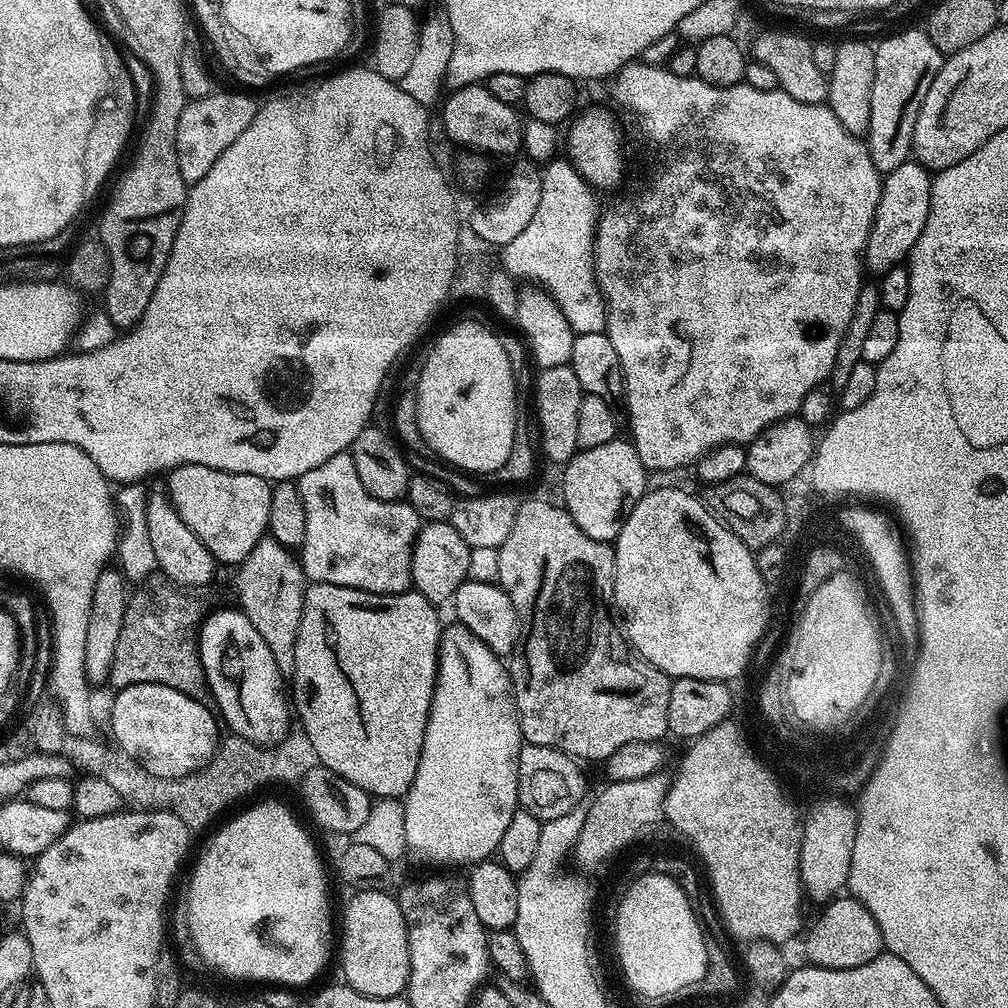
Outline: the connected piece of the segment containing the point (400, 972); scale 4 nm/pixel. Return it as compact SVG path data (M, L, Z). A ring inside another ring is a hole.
M357 891L353 896L344 912L344 933L338 936L343 979L363 996L399 996L407 989L412 969L408 923L402 918L400 901L388 892Z

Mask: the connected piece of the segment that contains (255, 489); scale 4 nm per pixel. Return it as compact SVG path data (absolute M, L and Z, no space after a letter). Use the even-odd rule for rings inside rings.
M180 464L177 468L171 469L167 478L167 491L182 522L186 522L186 526L190 526L190 530L194 530L197 538L208 547L208 553L211 554L212 559L221 565L241 565L269 531L268 519L270 518L273 489L273 485L269 481L258 478L254 474L234 474L226 470L214 470L210 466L201 464Z

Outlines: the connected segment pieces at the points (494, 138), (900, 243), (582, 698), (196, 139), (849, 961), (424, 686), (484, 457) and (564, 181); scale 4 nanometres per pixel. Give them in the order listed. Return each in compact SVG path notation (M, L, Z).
M483 83L467 84L464 88L455 89L451 94L453 96L448 101L443 101L445 104L442 119L445 132L453 145L465 144L468 147L466 149L480 154L521 151L524 126L521 113L513 105L494 98L494 94L490 94L490 90Z
M908 159L898 170L883 177L876 221L872 223L868 245L864 247L864 258L871 271L873 268L876 274L883 274L907 261L914 242L918 242L918 234L922 234L922 226L926 226L931 197L932 176L929 169L915 159Z
M528 500L519 505L516 510L516 517L514 518L514 527L510 529L510 538L506 538L506 542L502 542L502 546L499 548L500 557L498 558L498 574L500 579L498 581L501 588L509 596L514 594L514 598L518 598L518 592L522 592L520 588L534 588L534 592L526 592L526 594L534 594L534 604L532 604L532 614L526 622L520 622L520 630L516 637L516 646L510 656L510 675L512 677L512 697L516 700L516 713L520 716L520 733L524 735L525 741L532 746L550 746L551 748L558 749L559 752L565 752L567 756L575 758L577 761L585 762L584 760L600 760L600 762L607 761L610 754L614 754L614 750L620 749L622 746L626 746L626 742L646 742L647 740L663 741L665 737L669 735L668 731L668 711L670 710L670 690L672 689L672 680L662 670L658 670L653 664L648 663L646 660L641 660L636 655L635 651L630 647L627 639L622 635L621 629L614 621L608 617L608 608L604 605L604 599L611 597L614 592L614 585L616 582L616 550L615 547L609 541L595 540L590 538L590 534L583 532L578 526L578 522L574 522L574 518L568 512L568 509L561 506L559 503L551 504L548 500Z
M213 90L208 96L197 100L189 99L188 105L182 110L182 118L178 118L178 130L176 131L176 153L178 154L178 170L182 170L182 178L185 184L191 186L206 174L218 162L222 150L246 130L256 117L257 101L252 101L247 96L247 91L220 92Z
M840 894L823 905L820 917L812 924L808 937L804 940L807 963L817 968L830 970L850 970L854 966L866 966L885 951L884 939L878 930L878 922L850 894Z
M333 584L307 585L304 594L304 613L298 626L298 638L294 646L294 676L290 682L294 712L300 715L299 727L308 736L314 746L319 763L334 774L341 776L346 782L361 787L373 798L403 798L408 795L414 782L414 774L418 774L418 762L422 754L422 744L428 725L428 715L432 706L432 696L436 693L436 672L440 655L440 634L442 623L437 605L431 604L424 595L415 590L399 592L393 596L383 596L373 592L363 592L357 588L334 586Z
M460 320L453 328L448 328L432 344L432 349L428 352L428 357L424 360L424 365L420 368L420 381L414 384L417 396L418 430L422 430L422 438L427 442L429 449L438 455L444 456L448 452L448 444L452 447L452 464L456 468L465 468L468 472L496 472L505 467L507 459L511 456L511 447L514 446L516 432L516 419L518 417L518 399L516 396L516 386L510 358L506 358L506 350L502 350L502 342L497 333L492 333L484 324L479 324L476 320Z
M552 158L541 169L541 201L524 234L508 248L508 266L518 274L536 278L556 303L576 335L605 331L604 296L596 284L595 226L598 207L587 181L566 158Z

